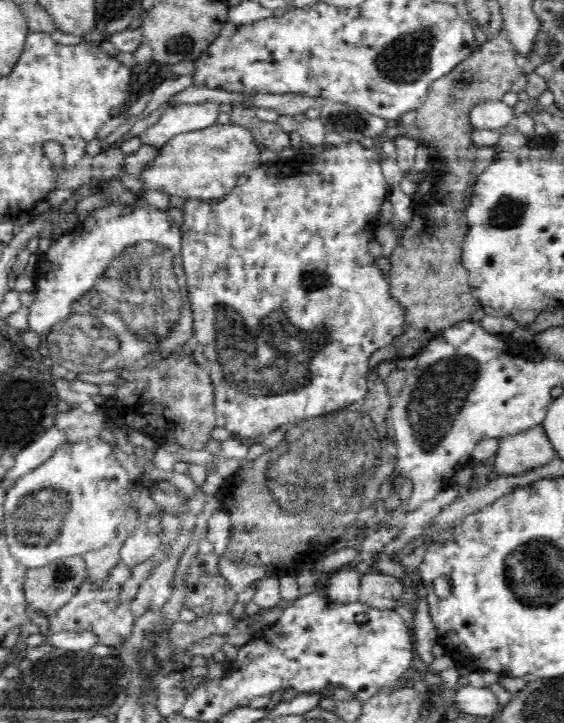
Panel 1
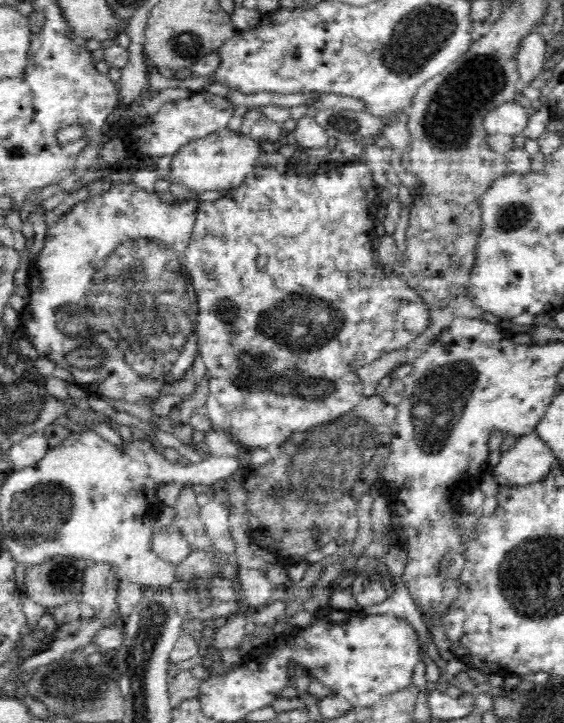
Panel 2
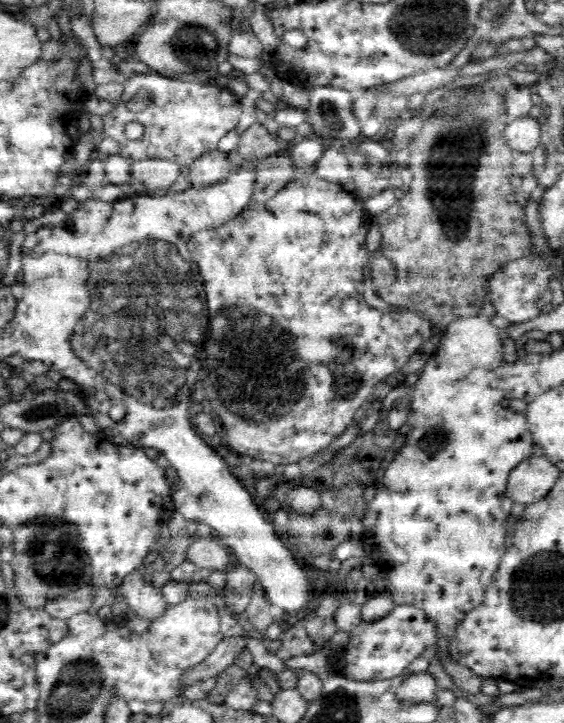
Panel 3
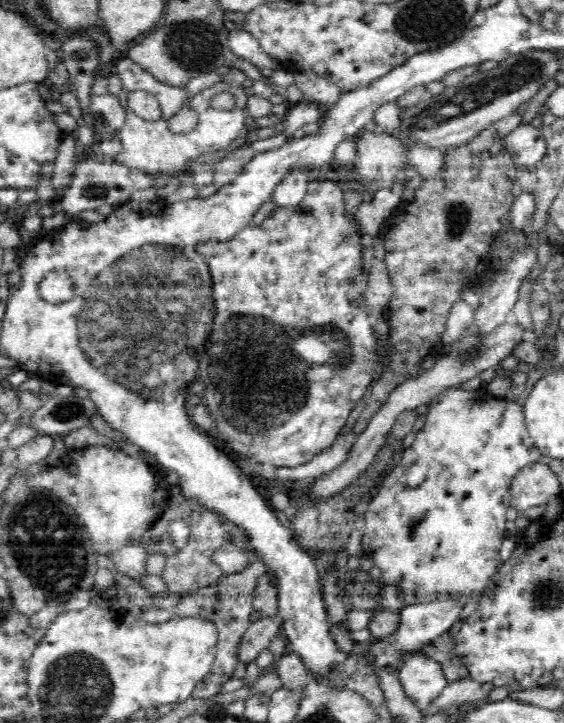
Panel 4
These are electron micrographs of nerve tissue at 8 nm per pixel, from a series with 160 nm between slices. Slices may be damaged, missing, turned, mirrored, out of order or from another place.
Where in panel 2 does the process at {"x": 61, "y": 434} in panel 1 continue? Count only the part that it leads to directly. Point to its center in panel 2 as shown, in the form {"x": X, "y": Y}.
{"x": 26, "y": 452}

